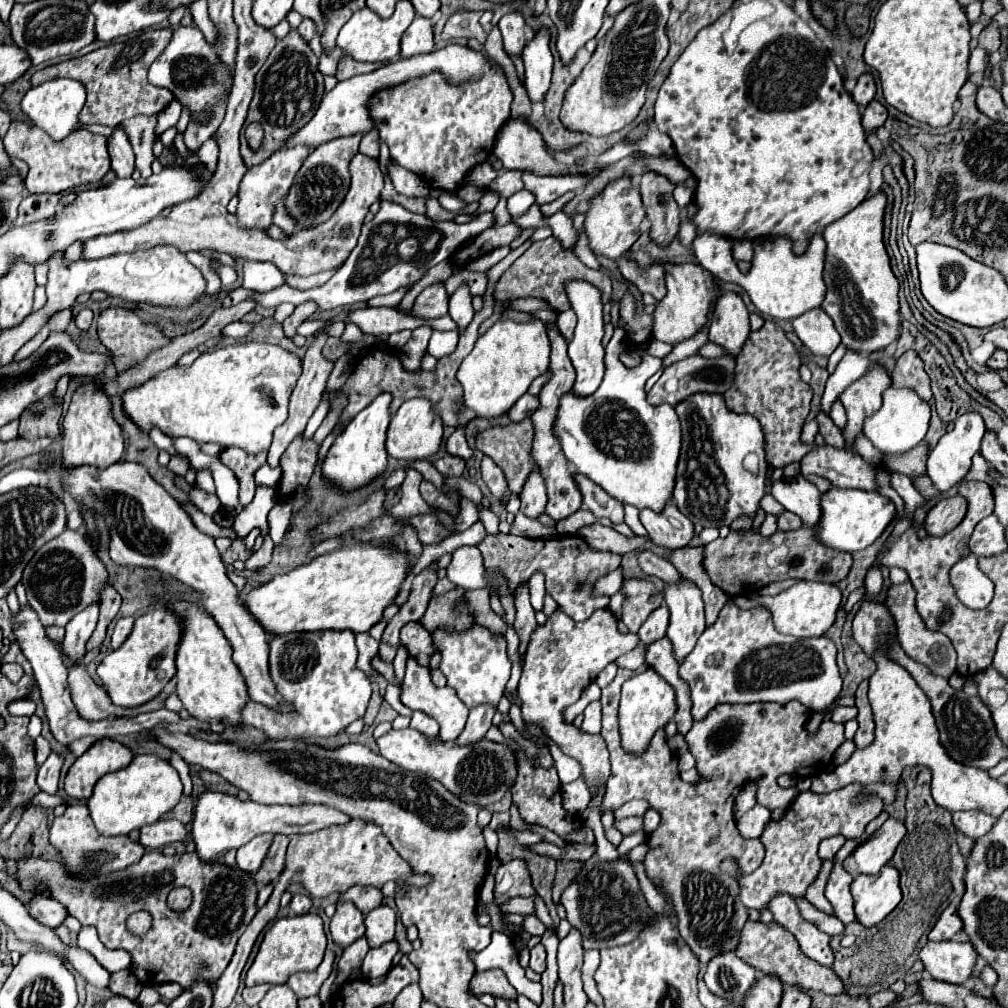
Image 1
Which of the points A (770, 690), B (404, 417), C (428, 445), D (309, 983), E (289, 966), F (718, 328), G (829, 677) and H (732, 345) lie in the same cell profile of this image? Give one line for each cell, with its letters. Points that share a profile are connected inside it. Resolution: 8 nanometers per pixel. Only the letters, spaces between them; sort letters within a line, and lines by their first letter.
A G
B C
D
E
F H

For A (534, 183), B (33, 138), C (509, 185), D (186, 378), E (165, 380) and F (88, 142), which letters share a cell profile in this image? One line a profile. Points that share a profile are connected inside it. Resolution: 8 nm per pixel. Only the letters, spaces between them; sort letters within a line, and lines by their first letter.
A
B F
C
D E

